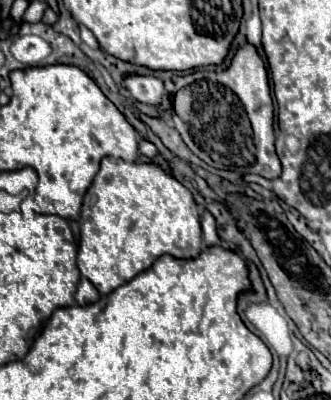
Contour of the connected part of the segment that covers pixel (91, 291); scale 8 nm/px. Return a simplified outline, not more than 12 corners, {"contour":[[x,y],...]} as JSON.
{"contour":[[82,278],[76,302],[80,306],[96,302],[100,292],[90,280]]}

